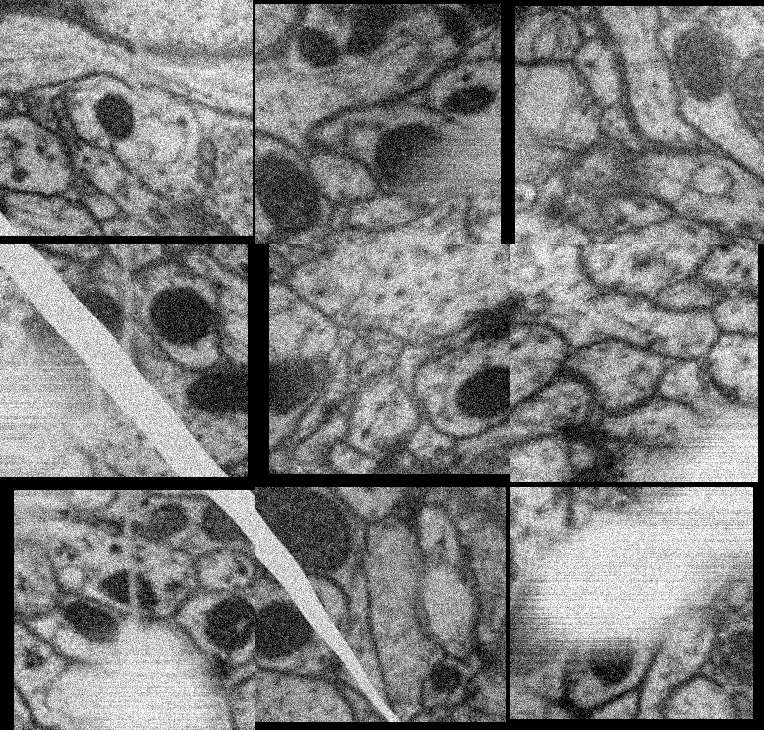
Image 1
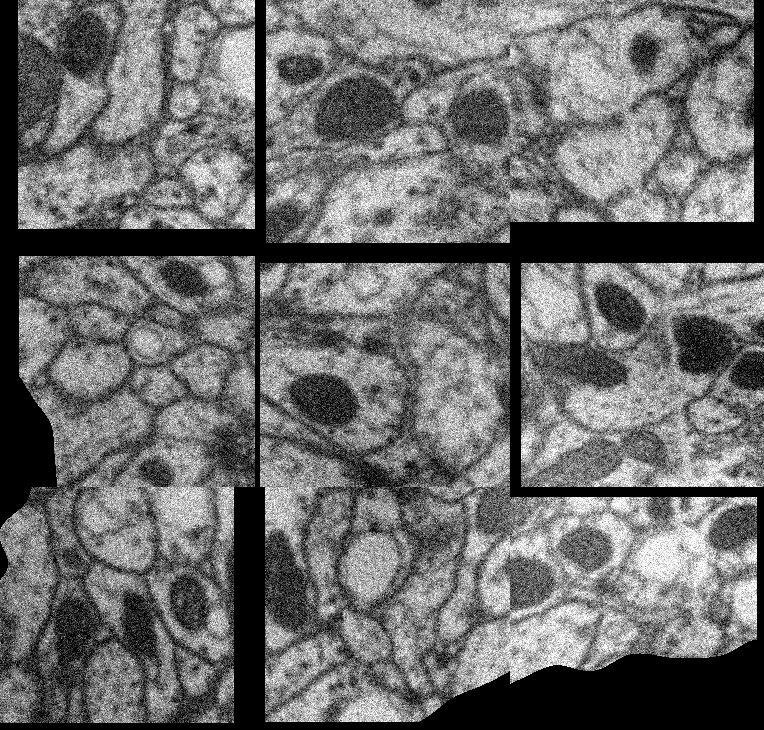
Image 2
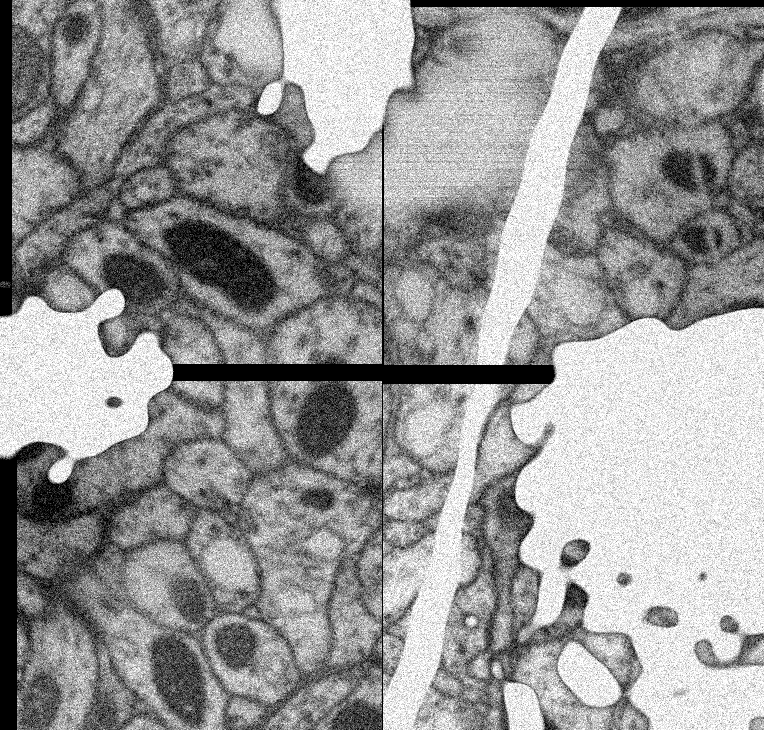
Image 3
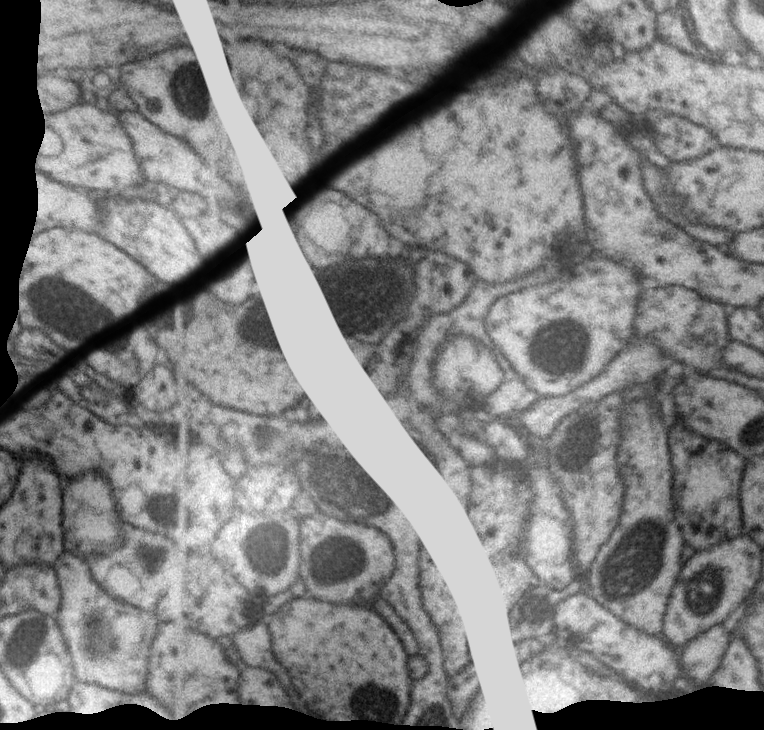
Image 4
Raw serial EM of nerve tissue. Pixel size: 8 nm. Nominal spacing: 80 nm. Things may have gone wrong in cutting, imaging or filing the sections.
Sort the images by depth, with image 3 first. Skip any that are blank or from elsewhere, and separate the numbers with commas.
3, 2, 1, 4

